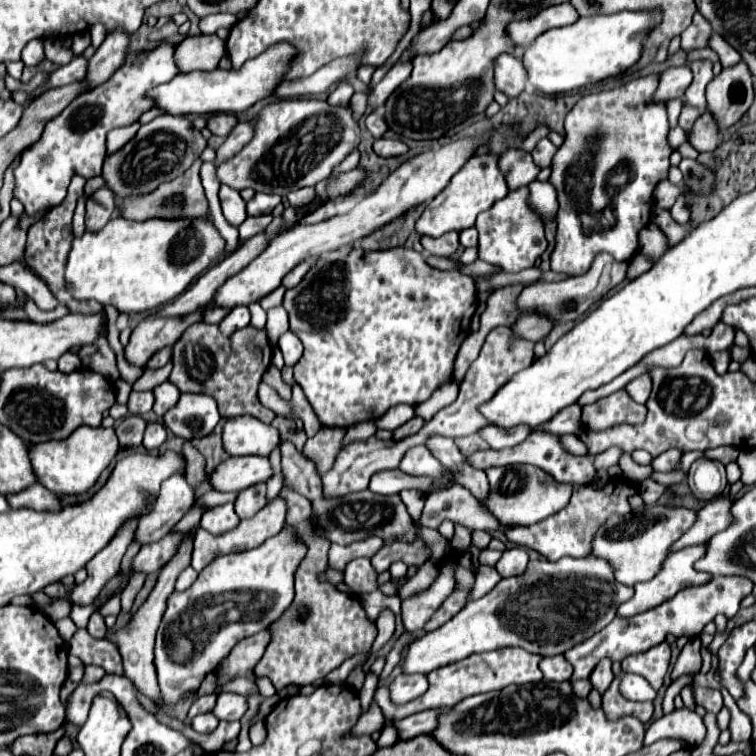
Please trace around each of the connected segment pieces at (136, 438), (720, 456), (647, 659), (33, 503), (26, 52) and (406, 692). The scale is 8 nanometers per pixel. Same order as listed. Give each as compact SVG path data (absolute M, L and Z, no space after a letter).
M128 415L122 421L118 421L114 427L120 447L140 447L144 429L146 429L146 421L138 415Z
M716 447L716 449L704 451L704 457L706 457L706 459L718 459L718 461L722 461L722 463L726 465L726 463L730 463L730 461L736 461L738 453L740 453L740 451L738 451L736 447Z
M660 643L660 645L652 647L650 651L644 651L644 653L628 655L622 661L624 671L642 675L644 679L648 679L648 683L654 689L662 687L664 675L668 673L668 665L670 665L670 645L668 643Z
M34 483L32 487L18 491L16 495L6 495L6 499L12 509L28 507L34 511L58 511L62 507L62 503L58 501L58 495L54 495L46 487L40 487L40 483Z
M32 39L30 43L26 43L26 47L22 49L22 61L24 61L24 65L38 65L42 59L44 59L42 41L40 39Z
M398 675L390 685L390 699L392 703L408 703L420 697L428 689L426 675Z

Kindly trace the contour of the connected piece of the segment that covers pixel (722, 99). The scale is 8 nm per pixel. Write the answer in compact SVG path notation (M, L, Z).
M742 61L730 69L724 69L718 77L708 83L708 111L720 123L720 131L738 123L748 111L754 99L752 75L748 65Z

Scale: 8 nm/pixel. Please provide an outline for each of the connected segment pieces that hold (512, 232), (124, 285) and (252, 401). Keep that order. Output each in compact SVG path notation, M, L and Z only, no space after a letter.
M520 187L510 191L500 203L494 203L492 209L484 211L476 219L476 229L480 233L480 259L492 265L500 265L506 273L516 273L528 267L534 267L534 261L546 251L548 243L544 237L544 223L538 213L528 205L530 191L528 187Z
M114 217L108 221L108 225L98 231L98 233L84 233L80 239L74 239L72 243L72 251L68 255L68 263L66 263L66 281L72 289L72 295L76 299L96 299L98 303L108 303L114 305L120 313L144 313L144 311L156 311L160 305L176 299L180 293L184 293L190 283L194 279L198 279L198 275L202 275L206 269L210 269L214 265L214 261L224 253L224 245L226 241L220 237L220 233L216 231L212 219L148 219L148 221L130 221L124 217Z
M196 323L188 327L188 331L184 331L184 335L172 347L174 369L170 373L170 381L180 391L198 391L214 397L218 401L220 415L226 419L236 415L252 415L264 423L272 423L272 419L276 417L274 411L266 409L256 395L270 359L272 347L264 329L250 325L236 331L236 335L224 337L220 335L218 325Z

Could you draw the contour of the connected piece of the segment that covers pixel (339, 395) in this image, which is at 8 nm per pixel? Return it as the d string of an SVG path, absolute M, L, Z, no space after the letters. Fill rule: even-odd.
M350 247L350 249L336 249L332 253L326 253L324 257L332 257L332 261L316 261L312 271L308 271L308 275L304 275L304 279L294 289L288 289L284 295L284 309L290 315L290 331L296 333L304 345L304 355L294 365L294 379L304 389L304 395L310 401L310 405L316 411L322 425L352 427L362 421L376 421L390 407L394 407L398 403L418 405L418 403L426 401L442 383L452 379L454 359L458 355L462 341L470 335L470 321L478 307L478 297L476 297L478 291L476 291L472 277L468 277L460 271L434 269L426 263L422 253L408 249L408 247L392 247L392 249L380 249L380 251L366 251L362 247ZM326 273L330 275L330 289L326 289L326 279L318 279L318 275L326 275Z

